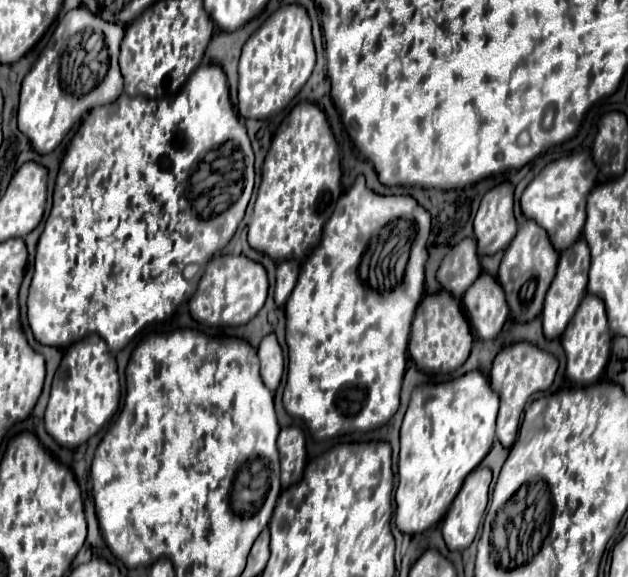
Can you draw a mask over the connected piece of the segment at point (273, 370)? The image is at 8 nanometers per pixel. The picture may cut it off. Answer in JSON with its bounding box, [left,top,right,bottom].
[258,333,284,391]

